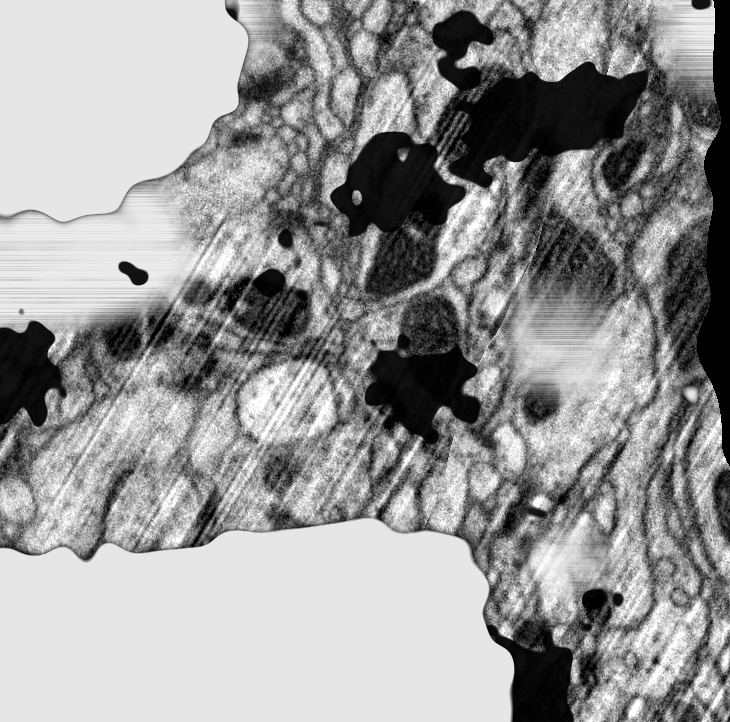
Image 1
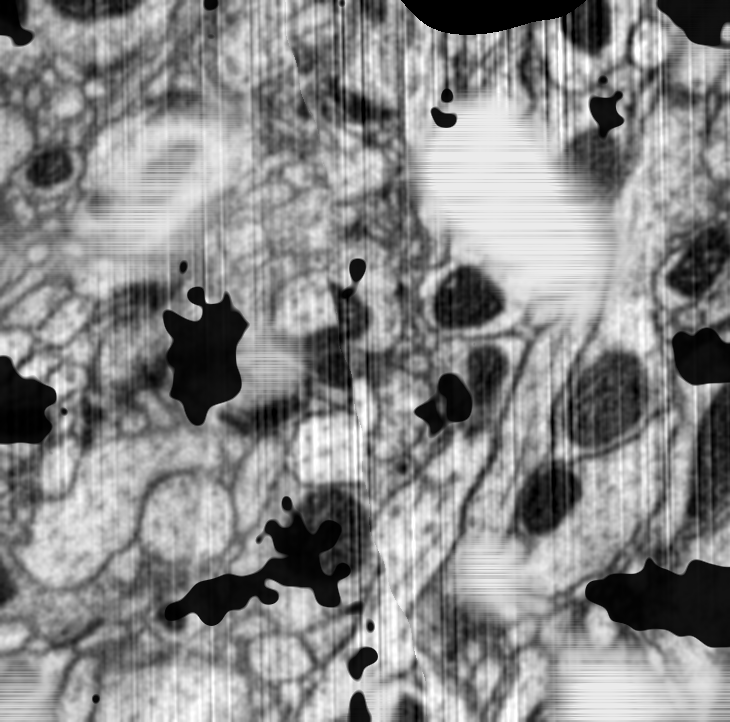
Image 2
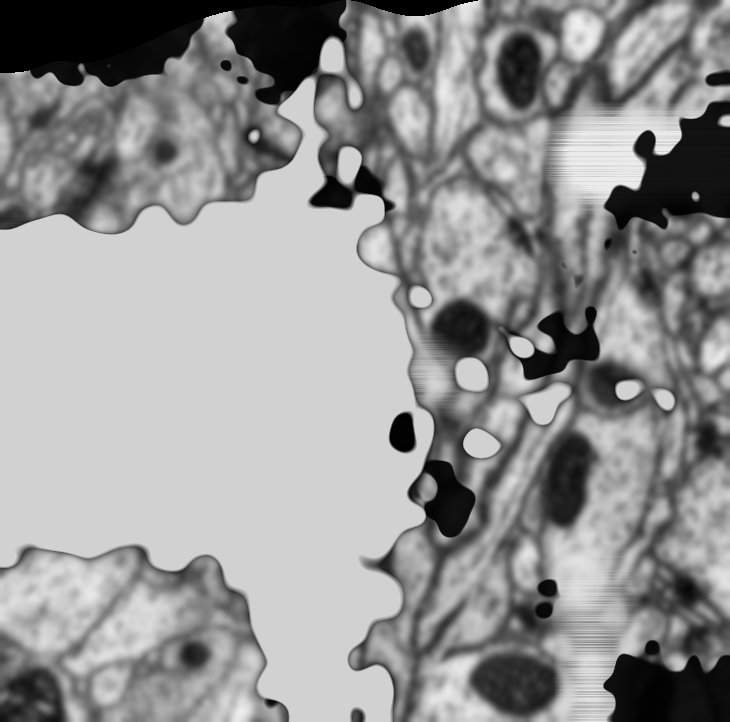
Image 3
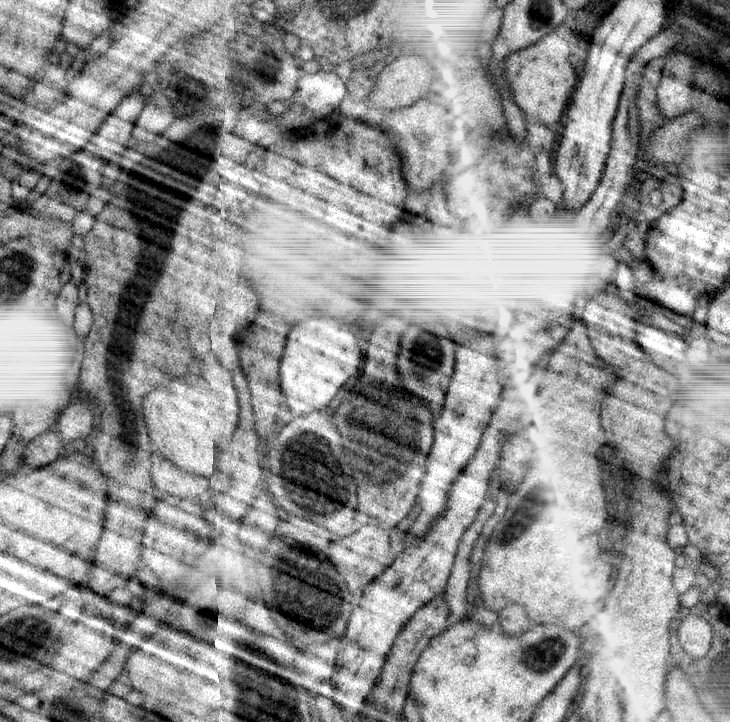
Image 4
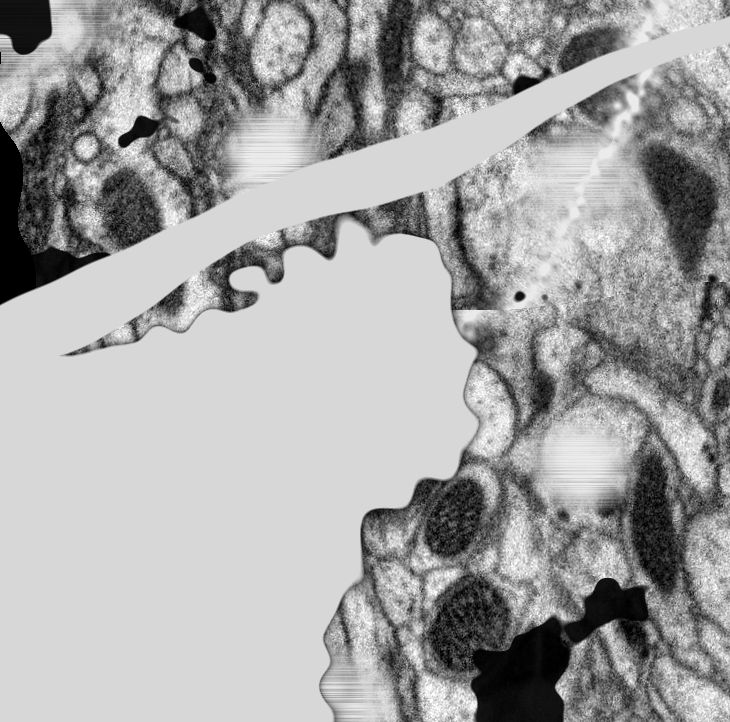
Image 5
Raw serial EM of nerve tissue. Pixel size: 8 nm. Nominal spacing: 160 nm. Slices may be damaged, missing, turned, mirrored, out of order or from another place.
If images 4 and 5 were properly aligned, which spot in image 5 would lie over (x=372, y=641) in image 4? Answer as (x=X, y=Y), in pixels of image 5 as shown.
(x=389, y=686)

